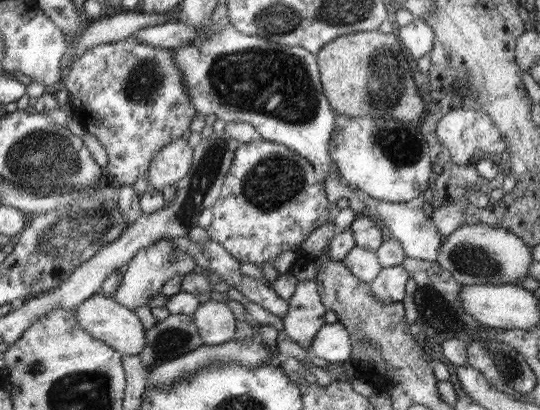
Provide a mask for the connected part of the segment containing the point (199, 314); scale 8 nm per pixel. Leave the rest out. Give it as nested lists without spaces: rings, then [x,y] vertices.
[[[209,300],[200,303],[193,313],[202,339],[208,346],[218,346],[235,337],[235,315],[226,302]]]

